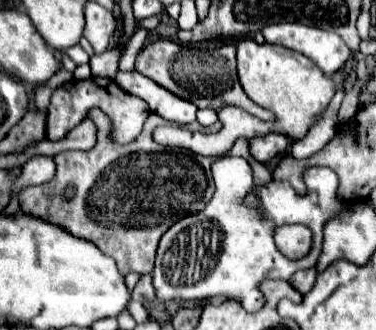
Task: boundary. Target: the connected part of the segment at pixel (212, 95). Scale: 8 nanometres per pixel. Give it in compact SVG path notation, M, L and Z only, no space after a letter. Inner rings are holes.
M159 39L159 41L143 47L143 51L137 55L135 69L141 75L155 81L157 85L175 93L177 97L189 99L199 109L209 107L209 109L219 111L225 105L239 105L263 121L273 119L271 111L255 105L243 93L241 83L237 79L237 71L235 71L235 47L233 45L225 45L219 49L197 49L197 47L179 45L171 39Z

